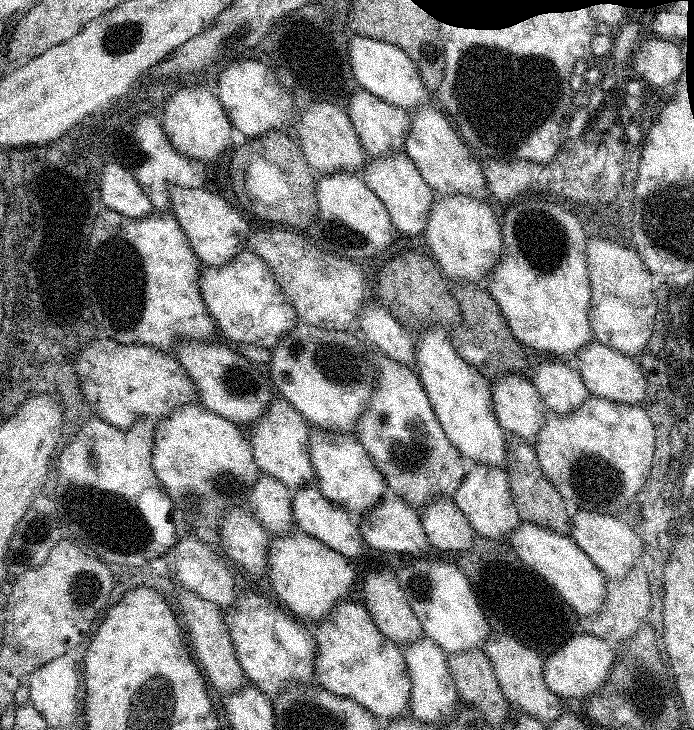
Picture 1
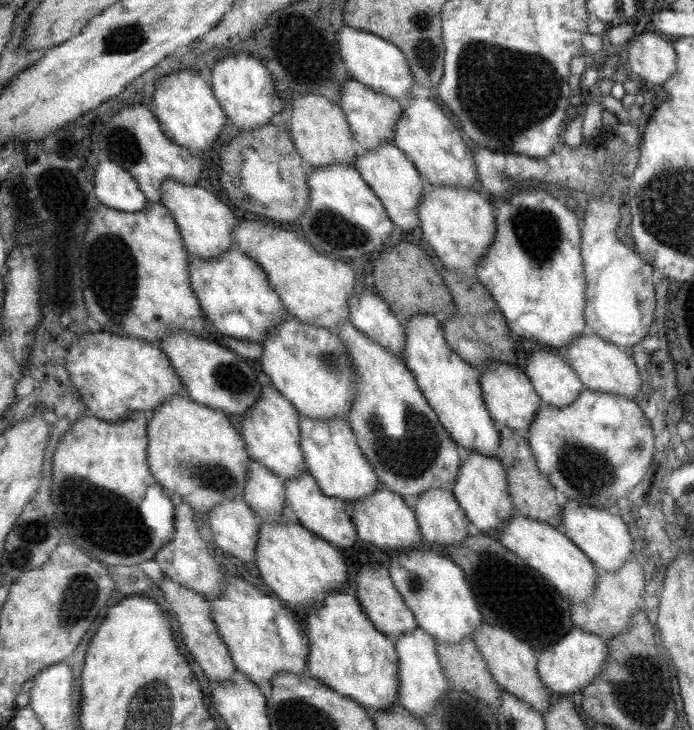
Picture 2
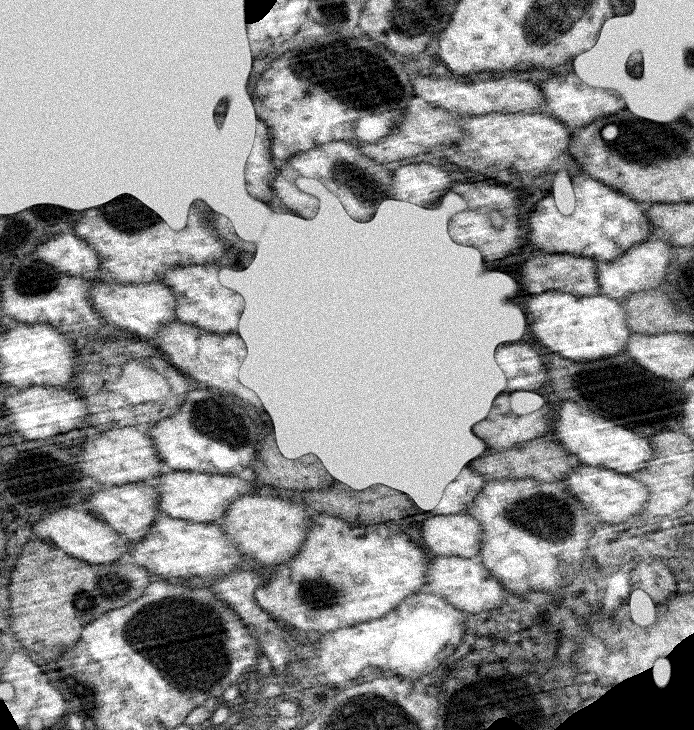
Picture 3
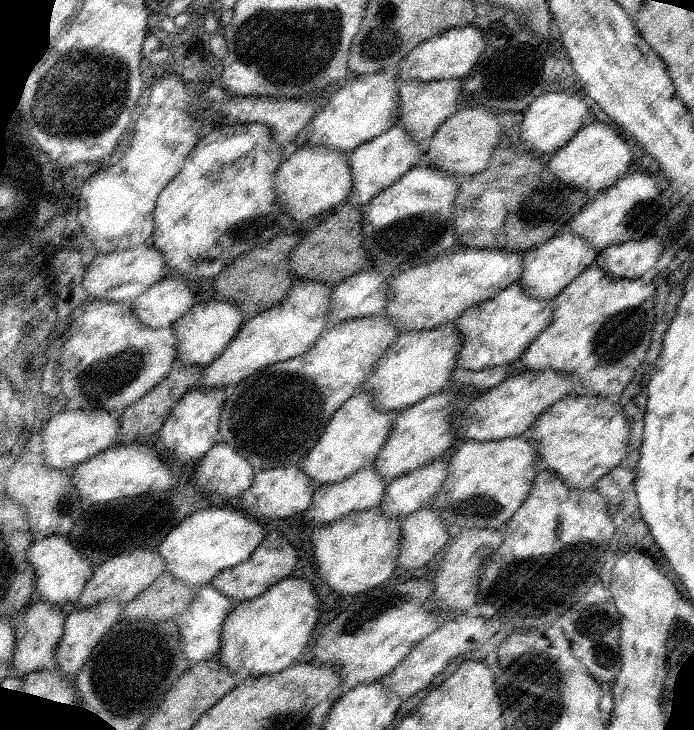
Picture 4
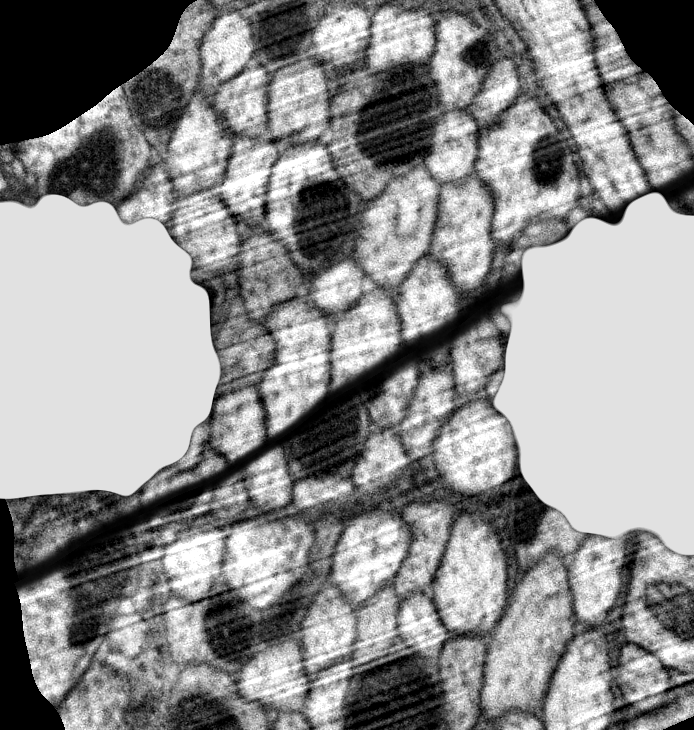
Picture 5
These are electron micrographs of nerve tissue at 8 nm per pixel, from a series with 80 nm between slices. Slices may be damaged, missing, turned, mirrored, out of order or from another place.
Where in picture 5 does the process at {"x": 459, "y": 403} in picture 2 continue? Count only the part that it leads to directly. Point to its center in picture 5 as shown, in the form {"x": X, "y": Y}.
{"x": 291, "y": 394}

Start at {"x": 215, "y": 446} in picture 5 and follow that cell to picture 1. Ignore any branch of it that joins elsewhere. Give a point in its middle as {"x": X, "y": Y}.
{"x": 518, "y": 408}

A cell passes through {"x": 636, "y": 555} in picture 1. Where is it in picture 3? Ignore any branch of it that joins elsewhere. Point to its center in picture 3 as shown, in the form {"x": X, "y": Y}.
{"x": 609, "y": 495}

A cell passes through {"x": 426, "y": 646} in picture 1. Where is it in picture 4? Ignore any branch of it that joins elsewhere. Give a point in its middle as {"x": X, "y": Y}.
{"x": 199, "y": 624}

